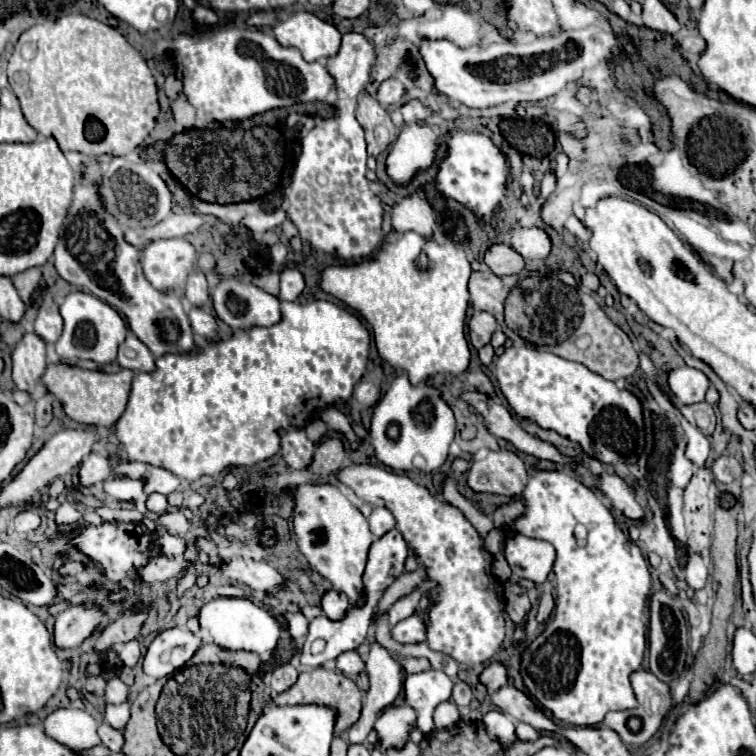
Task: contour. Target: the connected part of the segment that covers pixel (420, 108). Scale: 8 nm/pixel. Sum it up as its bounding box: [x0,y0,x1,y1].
[386,99,438,185]

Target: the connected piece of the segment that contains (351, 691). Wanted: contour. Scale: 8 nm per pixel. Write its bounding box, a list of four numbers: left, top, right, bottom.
[274,667,362,735]

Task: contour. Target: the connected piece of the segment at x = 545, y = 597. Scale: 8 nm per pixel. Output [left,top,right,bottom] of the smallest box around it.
[536,593,554,623]

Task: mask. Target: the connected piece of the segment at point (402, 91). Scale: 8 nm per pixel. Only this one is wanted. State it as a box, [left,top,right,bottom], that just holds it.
[376,79,408,107]

